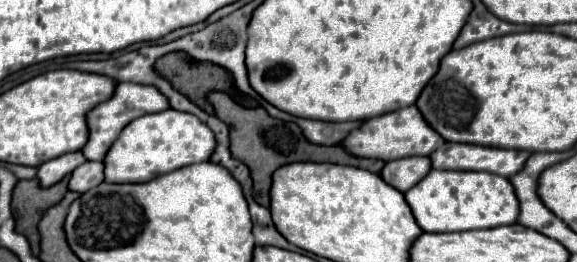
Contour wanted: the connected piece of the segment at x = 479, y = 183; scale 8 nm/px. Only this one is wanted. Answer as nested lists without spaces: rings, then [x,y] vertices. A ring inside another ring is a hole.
[[[431,169],[413,189],[405,193],[417,225],[429,233],[469,231],[509,225],[517,221],[519,205],[509,179],[487,171],[437,171]]]

